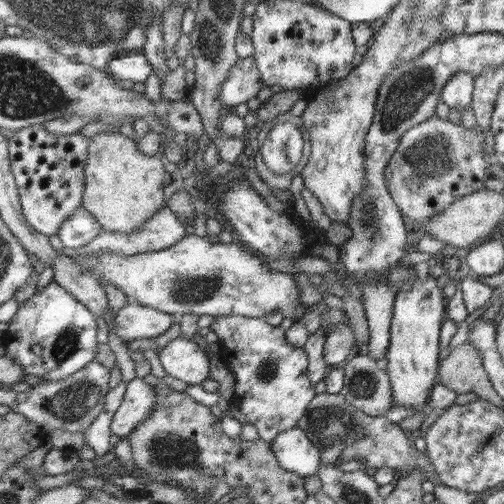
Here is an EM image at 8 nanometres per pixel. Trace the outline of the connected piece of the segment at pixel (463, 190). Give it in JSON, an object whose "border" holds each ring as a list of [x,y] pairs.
{"border":[[[433,115],[404,133],[384,166],[383,178],[395,206],[409,220],[421,226],[460,196],[485,188],[485,170],[491,162],[483,152],[483,131],[479,125],[465,128],[461,122],[453,123]]]}

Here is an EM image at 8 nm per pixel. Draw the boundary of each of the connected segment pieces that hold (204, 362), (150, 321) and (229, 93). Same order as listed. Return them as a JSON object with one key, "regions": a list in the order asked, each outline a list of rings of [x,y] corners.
{"regions":[[[[179,336],[157,351],[160,364],[167,375],[180,378],[191,385],[199,385],[209,374],[209,361],[195,340]]],[[[130,298],[127,306],[121,307],[110,329],[122,340],[153,338],[167,332],[175,324],[175,315],[155,307],[143,306]]],[[[247,57],[237,60],[235,66],[229,70],[225,82],[221,82],[218,90],[220,101],[233,107],[247,99],[256,97],[257,91],[263,86],[261,76],[255,67],[254,58]]]]}

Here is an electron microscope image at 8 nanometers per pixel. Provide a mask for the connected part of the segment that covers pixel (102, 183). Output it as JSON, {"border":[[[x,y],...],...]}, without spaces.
{"border":[[[119,132],[100,133],[91,141],[82,206],[98,218],[104,230],[125,234],[138,231],[168,202],[165,199],[168,175],[161,156],[143,154],[135,140]]]}

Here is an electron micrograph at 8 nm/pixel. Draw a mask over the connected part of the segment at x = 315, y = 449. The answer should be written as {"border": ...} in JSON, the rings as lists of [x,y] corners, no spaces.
{"border":[[[289,428],[270,442],[277,464],[287,472],[294,472],[301,479],[316,474],[319,464],[319,447],[299,428]]]}

